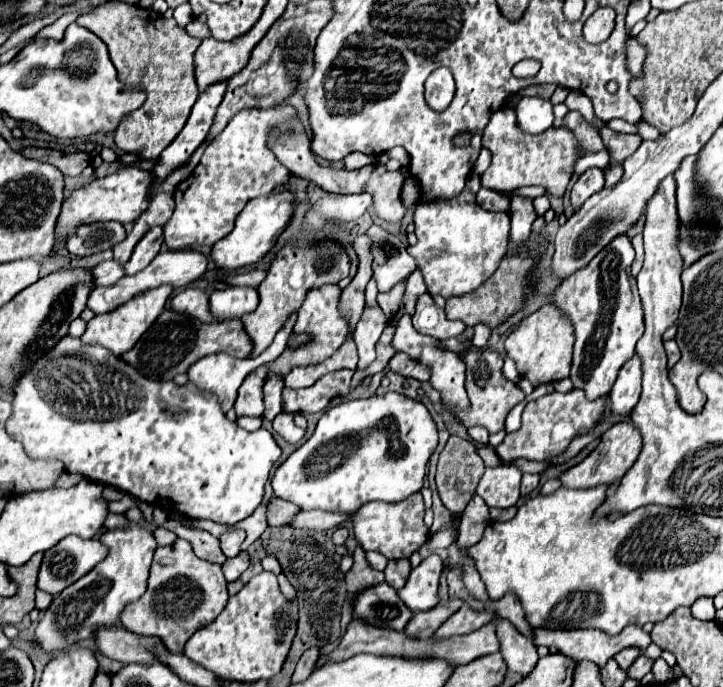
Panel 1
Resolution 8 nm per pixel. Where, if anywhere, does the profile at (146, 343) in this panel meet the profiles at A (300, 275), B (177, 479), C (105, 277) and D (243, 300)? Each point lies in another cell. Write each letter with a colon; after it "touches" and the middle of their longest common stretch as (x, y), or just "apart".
A: touches (248, 336)
B: touches (143, 374)
C: apart
D: touches (227, 318)

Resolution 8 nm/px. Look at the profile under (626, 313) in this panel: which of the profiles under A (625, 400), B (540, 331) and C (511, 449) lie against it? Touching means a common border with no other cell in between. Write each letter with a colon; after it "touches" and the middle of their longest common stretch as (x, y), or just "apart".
A: touches (618, 373)
B: touches (573, 333)
C: touches (586, 395)

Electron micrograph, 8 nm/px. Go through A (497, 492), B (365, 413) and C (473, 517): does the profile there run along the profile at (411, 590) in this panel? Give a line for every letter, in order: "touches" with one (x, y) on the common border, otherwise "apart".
A: apart
B: apart
C: apart

